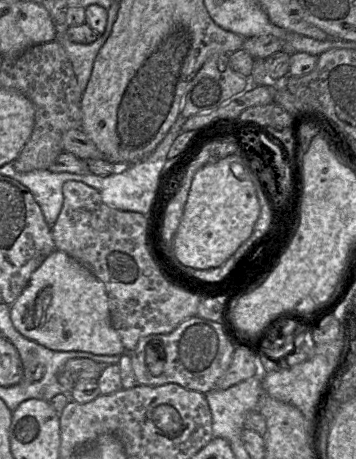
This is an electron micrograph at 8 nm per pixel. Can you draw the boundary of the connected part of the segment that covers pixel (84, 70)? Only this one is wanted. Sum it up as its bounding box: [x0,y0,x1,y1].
[55,24,110,93]

